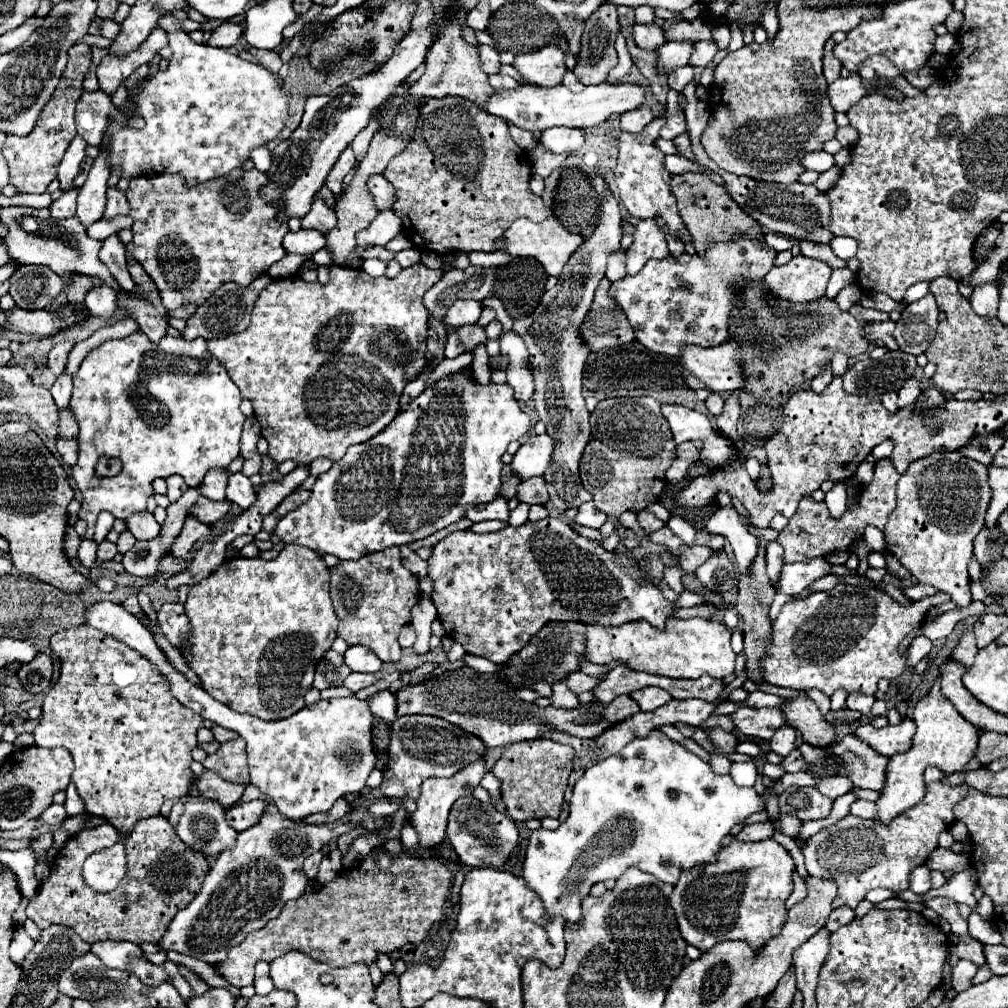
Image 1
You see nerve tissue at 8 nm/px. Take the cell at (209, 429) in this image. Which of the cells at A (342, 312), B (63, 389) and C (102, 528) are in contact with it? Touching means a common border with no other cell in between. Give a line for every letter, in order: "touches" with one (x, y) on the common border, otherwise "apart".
A: touches (224, 369)
B: touches (71, 391)
C: touches (98, 516)

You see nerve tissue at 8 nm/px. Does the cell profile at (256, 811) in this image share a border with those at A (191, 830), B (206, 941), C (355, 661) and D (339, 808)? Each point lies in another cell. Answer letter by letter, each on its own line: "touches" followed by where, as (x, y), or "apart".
A: touches (229, 823)
B: touches (256, 822)
C: apart
D: apart

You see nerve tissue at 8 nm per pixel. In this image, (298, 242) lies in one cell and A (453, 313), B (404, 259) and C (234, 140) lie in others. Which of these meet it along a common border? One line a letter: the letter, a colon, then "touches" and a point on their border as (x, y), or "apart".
A: apart
B: apart
C: apart

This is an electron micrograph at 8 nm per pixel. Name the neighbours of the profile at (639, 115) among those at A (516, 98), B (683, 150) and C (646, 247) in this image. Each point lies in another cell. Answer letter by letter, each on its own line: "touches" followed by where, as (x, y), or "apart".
A: touches (630, 110)
B: apart
C: apart

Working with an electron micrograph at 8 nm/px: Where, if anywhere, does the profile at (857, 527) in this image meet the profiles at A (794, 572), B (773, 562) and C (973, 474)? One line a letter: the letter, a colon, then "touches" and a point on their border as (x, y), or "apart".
A: touches (803, 561)
B: touches (783, 549)
C: touches (895, 502)

